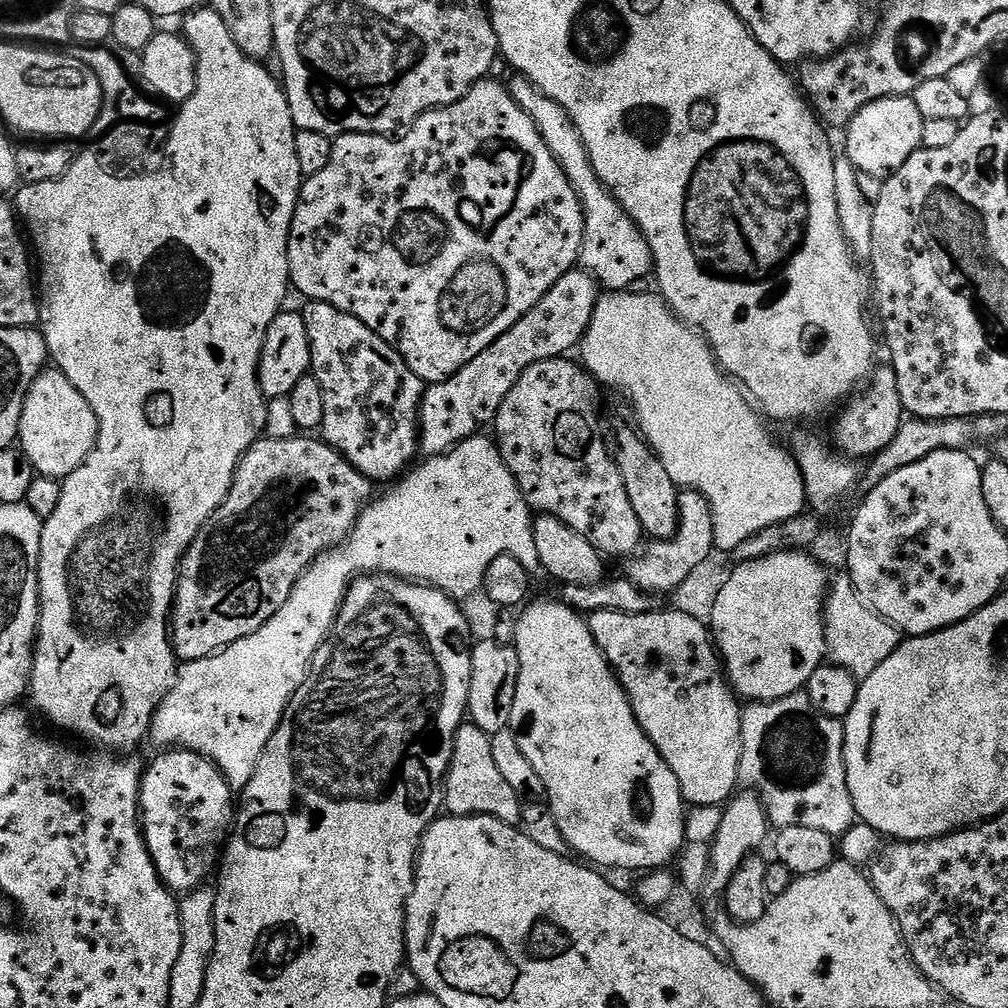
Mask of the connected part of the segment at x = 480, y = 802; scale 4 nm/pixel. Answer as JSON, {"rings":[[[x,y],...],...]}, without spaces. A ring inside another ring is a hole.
{"rings":[[[465,722],[454,737],[454,750],[442,789],[443,811],[450,816],[489,816],[513,826],[519,825],[522,797],[509,786],[494,763],[492,737],[477,724]]]}

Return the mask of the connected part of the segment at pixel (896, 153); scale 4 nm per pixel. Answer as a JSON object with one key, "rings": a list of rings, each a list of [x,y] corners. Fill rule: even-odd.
{"rings":[[[891,96],[878,102],[870,102],[870,106],[860,110],[848,123],[848,137],[844,140],[843,151],[857,172],[887,178],[897,172],[922,147],[924,121],[912,96]]]}

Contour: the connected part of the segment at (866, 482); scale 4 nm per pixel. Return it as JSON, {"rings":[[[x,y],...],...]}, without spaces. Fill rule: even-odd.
{"rings":[[[967,416],[966,418],[950,418],[949,420],[918,420],[915,418],[905,419],[901,424],[894,442],[886,446],[877,456],[871,457],[872,464],[867,469],[863,469],[858,481],[858,488],[861,493],[867,494],[878,486],[894,470],[902,470],[902,466],[914,466],[914,462],[922,462],[922,458],[930,458],[930,454],[941,452],[942,450],[954,450],[962,452],[971,449],[971,444],[976,444],[979,440],[992,440],[1000,432],[1001,421],[995,416]]]}

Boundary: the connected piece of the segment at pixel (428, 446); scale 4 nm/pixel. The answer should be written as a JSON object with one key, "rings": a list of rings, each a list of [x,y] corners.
{"rings":[[[567,272],[525,316],[518,318],[506,334],[502,334],[474,362],[441,384],[429,384],[420,401],[420,438],[418,448],[425,457],[440,456],[456,448],[464,440],[477,435],[495,421],[506,394],[514,390],[518,378],[534,362],[559,360],[579,345],[594,316],[594,306],[602,295],[601,285],[588,272]]]}

